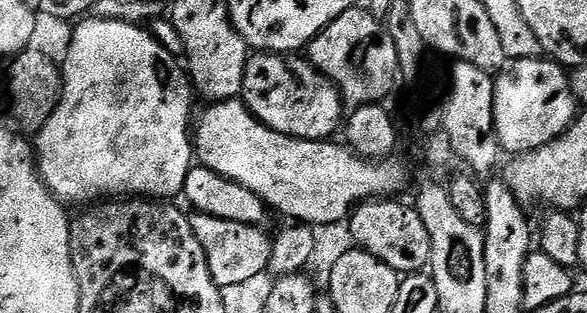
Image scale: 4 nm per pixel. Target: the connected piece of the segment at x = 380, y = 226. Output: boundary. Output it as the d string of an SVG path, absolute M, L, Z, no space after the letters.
M371 199L352 210L346 228L352 232L357 246L365 253L373 253L382 263L386 263L396 273L407 275L429 268L432 260L430 231L422 223L415 204L403 205L400 199Z

